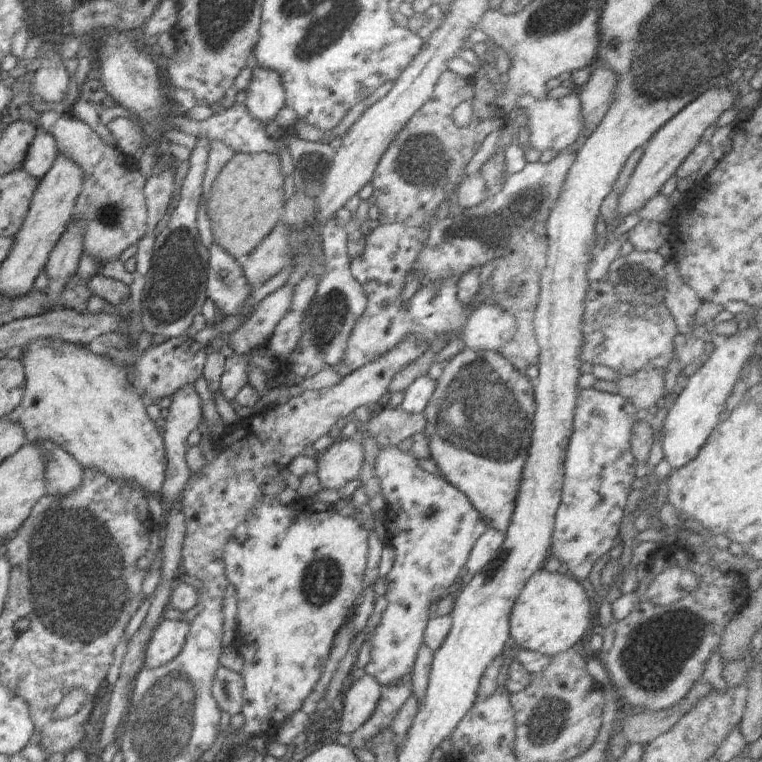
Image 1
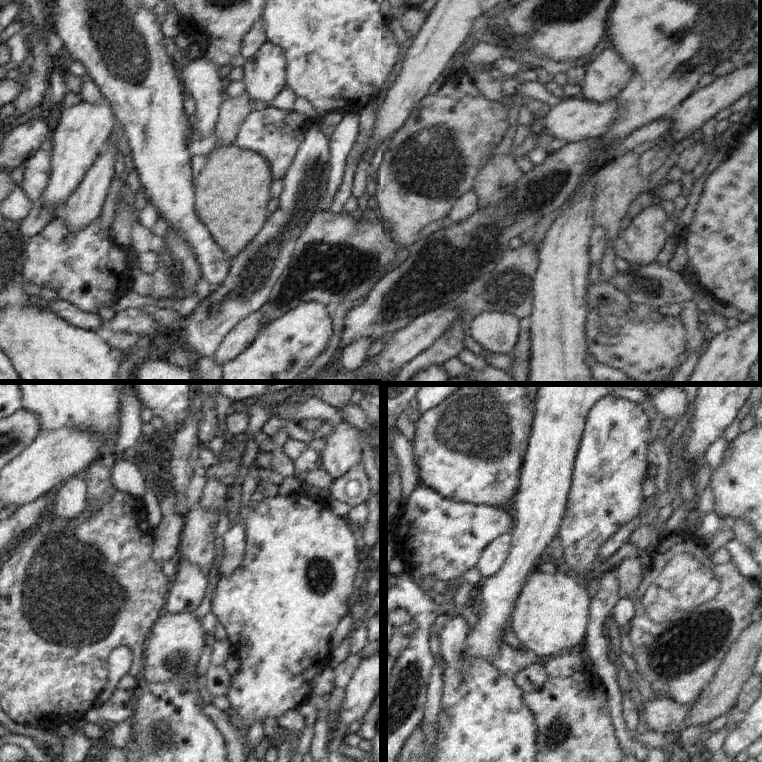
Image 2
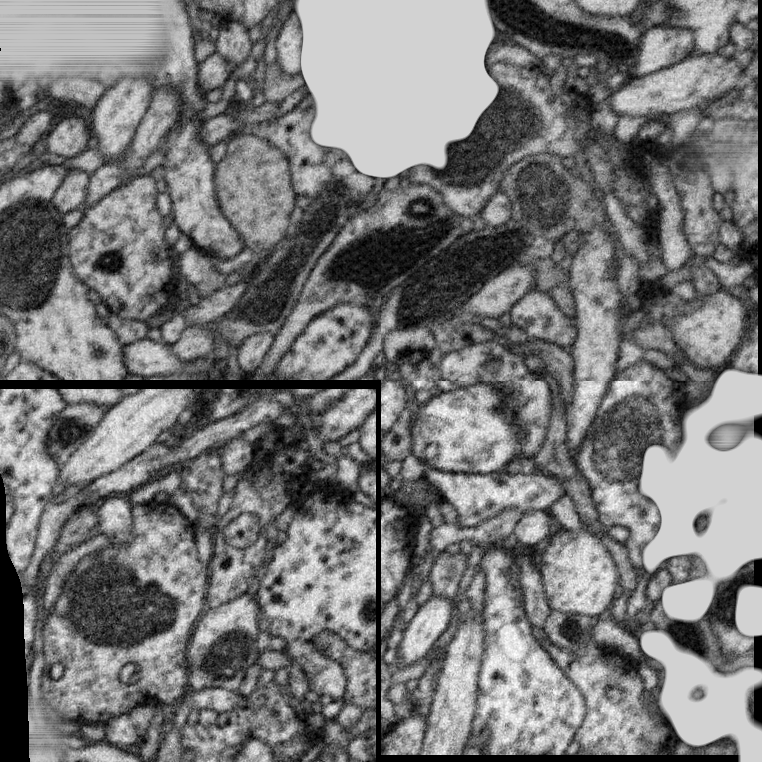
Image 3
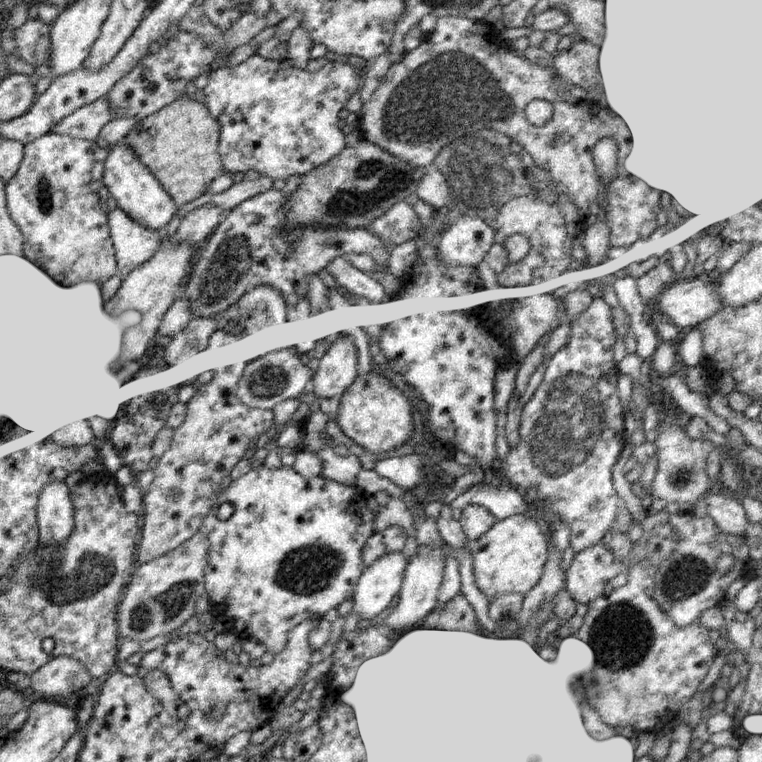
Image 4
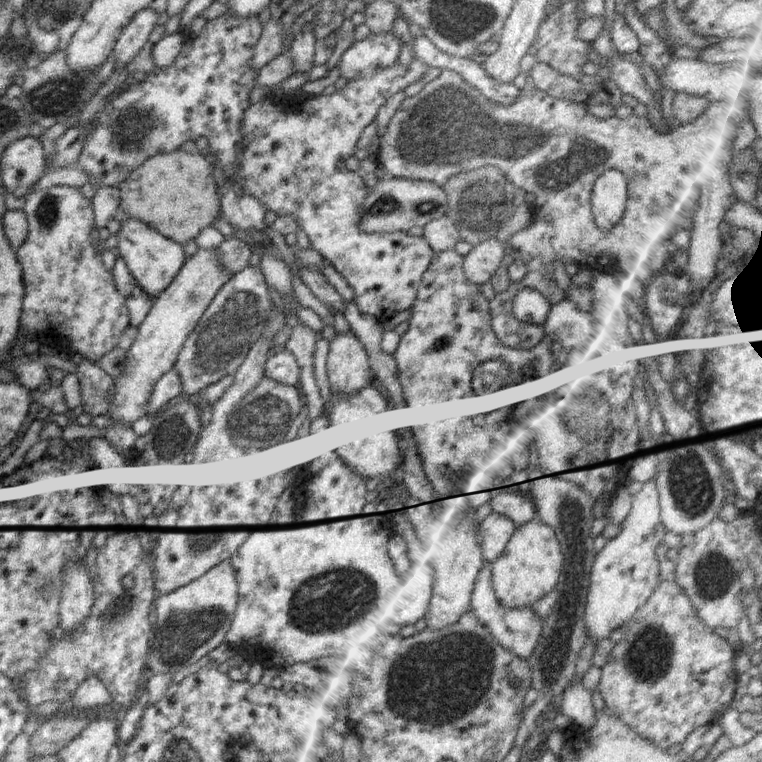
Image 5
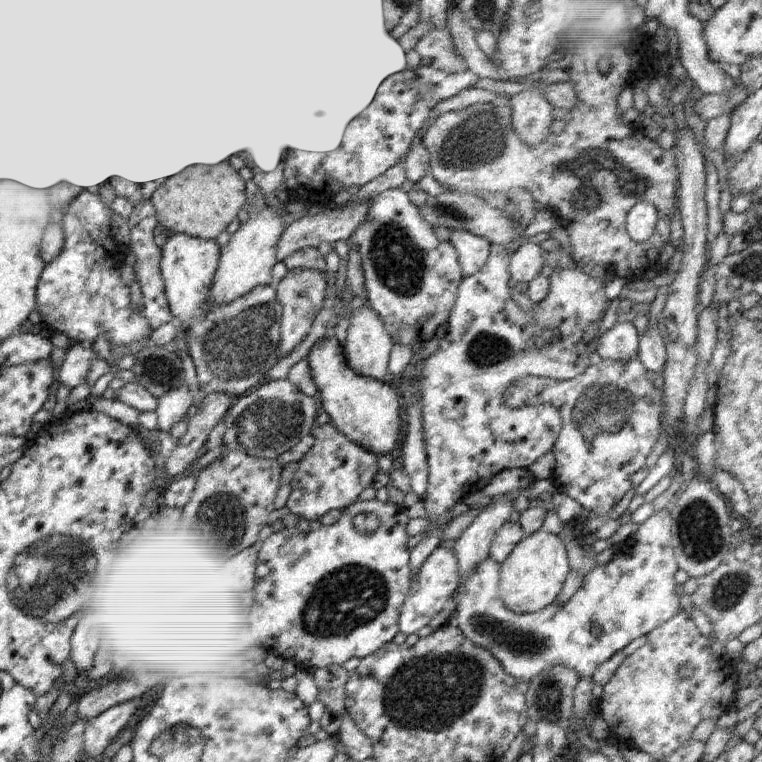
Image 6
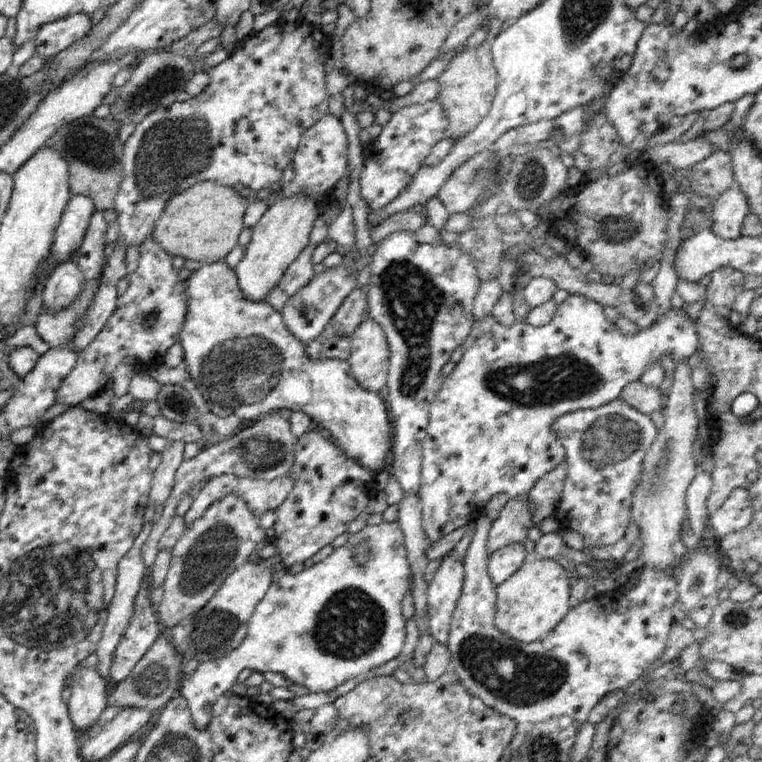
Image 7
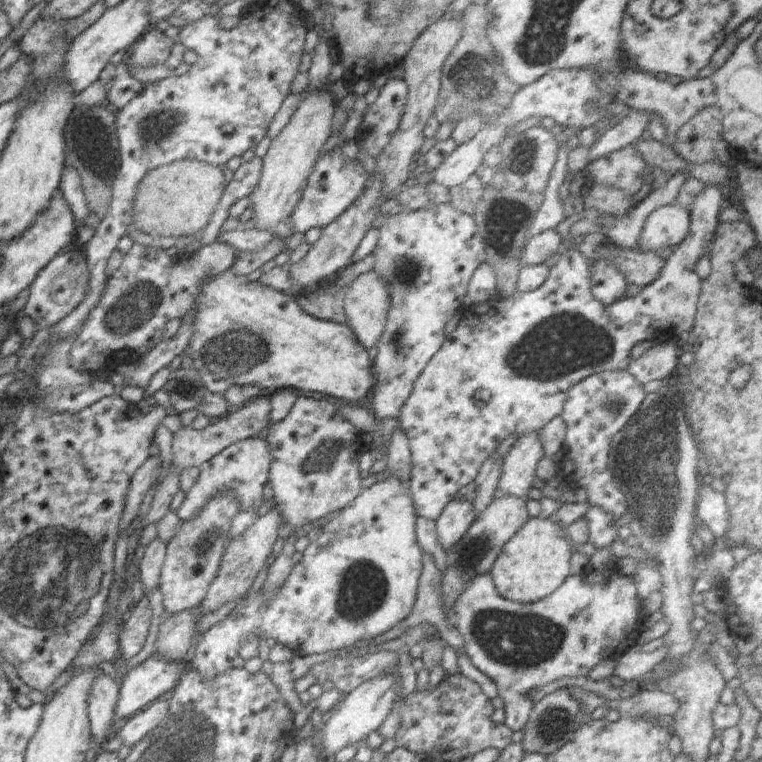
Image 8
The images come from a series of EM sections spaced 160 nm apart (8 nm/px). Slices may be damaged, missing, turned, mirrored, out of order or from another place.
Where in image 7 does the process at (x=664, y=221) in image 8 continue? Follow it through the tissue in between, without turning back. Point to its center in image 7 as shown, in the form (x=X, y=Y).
(x=704, y=252)

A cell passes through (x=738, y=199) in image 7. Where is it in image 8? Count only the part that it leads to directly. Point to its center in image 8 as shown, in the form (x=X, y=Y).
(x=507, y=368)

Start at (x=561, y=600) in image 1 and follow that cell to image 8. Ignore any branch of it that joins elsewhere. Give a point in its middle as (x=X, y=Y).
(x=537, y=561)

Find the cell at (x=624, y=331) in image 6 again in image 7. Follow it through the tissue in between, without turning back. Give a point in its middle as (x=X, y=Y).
(x=647, y=400)

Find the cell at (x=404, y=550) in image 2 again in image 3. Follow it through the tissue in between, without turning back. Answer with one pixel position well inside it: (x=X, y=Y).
(x=476, y=497)

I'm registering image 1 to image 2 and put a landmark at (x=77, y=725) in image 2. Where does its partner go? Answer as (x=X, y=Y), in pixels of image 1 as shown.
(x=80, y=722)

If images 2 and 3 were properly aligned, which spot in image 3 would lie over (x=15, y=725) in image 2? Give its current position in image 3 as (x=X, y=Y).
(x=60, y=728)

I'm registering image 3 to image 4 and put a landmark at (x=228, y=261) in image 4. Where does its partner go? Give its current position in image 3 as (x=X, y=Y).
(x=299, y=303)

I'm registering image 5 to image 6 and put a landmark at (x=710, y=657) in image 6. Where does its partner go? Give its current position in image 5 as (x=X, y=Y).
(x=707, y=638)

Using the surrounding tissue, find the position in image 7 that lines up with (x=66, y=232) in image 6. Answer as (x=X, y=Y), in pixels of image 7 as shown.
(x=75, y=251)

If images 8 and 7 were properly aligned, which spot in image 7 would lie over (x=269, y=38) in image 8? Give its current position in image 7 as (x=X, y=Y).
(x=284, y=63)

